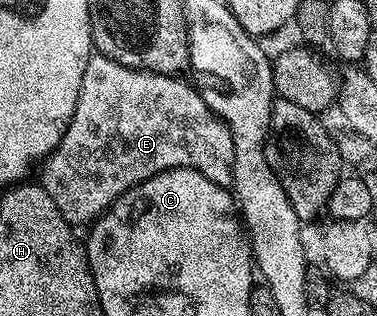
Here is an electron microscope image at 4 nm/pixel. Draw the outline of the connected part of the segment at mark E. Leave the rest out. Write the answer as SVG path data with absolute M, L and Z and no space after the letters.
M91 54L84 69L76 109L64 137L44 160L46 168L40 182L72 225L93 224L125 191L173 167L192 167L214 183L229 184L234 177L232 133L226 127L225 119L216 114L211 104L210 107L202 100L201 93L177 74L129 67L107 55Z

